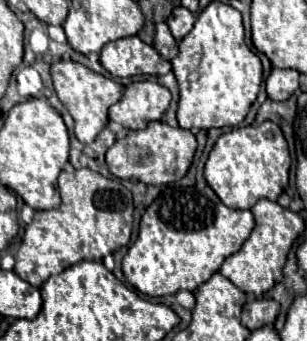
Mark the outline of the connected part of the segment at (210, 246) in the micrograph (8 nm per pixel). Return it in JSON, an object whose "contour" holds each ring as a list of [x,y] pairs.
{"contour":[[[201,177],[191,187],[163,187],[161,195],[143,213],[139,237],[123,257],[123,275],[149,297],[173,295],[181,289],[195,291],[219,271],[229,255],[241,249],[253,227],[251,211],[225,207]]]}

